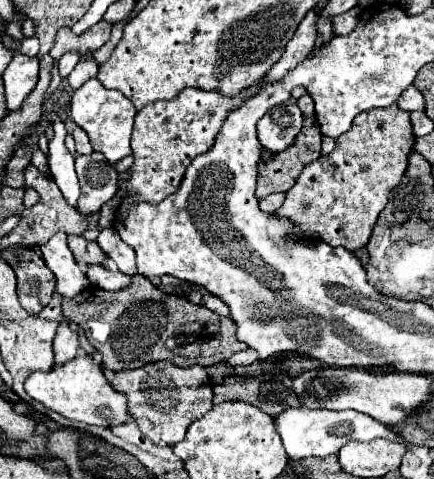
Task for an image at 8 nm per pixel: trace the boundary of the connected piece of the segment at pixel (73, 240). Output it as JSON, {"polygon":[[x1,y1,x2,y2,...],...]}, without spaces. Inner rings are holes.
{"polygon":[[70,235,68,237,68,247,74,253,74,259,78,263,88,263,88,265,102,265,106,253,98,247,96,241,86,241,84,237]]}

